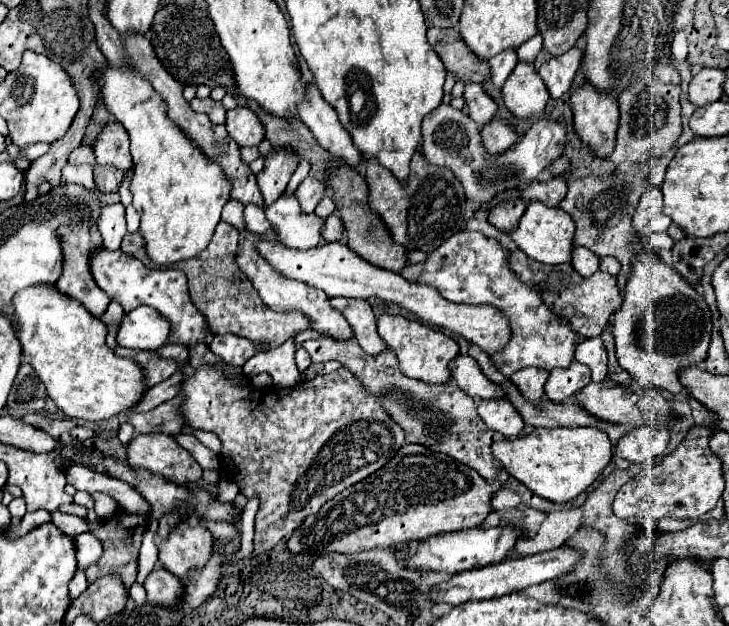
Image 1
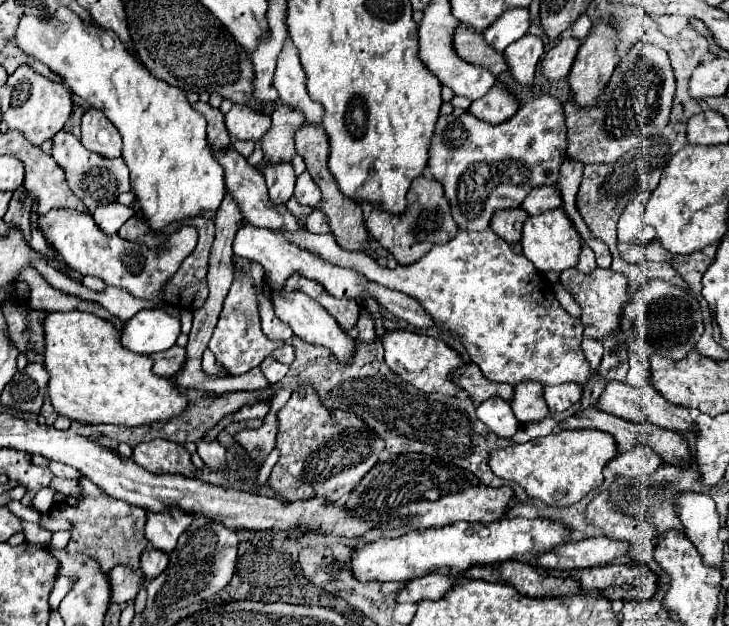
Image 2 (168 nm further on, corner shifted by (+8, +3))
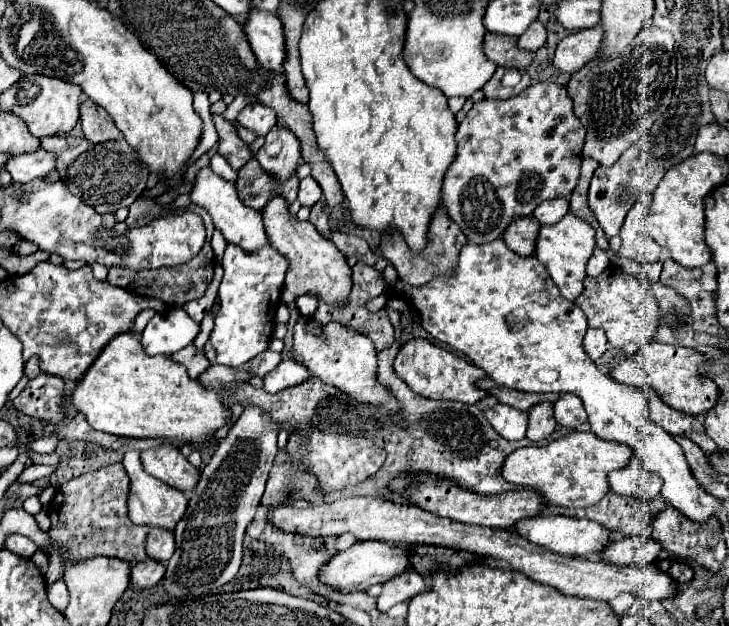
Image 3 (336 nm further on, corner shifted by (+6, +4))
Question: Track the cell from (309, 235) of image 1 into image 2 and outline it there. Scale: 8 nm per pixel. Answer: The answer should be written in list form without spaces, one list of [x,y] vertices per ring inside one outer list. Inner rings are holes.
[[[280,161],[280,163],[266,163],[262,169],[268,185],[270,199],[274,203],[286,203],[294,193],[296,175],[292,169],[292,161]]]

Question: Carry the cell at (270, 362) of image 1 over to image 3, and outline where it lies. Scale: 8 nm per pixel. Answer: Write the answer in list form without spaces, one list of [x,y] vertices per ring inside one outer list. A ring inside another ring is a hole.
[[[280,362],[272,372],[264,376],[264,390],[274,394],[278,390],[284,390],[288,386],[296,386],[310,378],[310,372],[300,362]]]

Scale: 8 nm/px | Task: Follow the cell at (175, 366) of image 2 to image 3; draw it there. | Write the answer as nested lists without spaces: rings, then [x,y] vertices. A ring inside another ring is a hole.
[[[186,346],[184,350],[178,350],[176,354],[172,354],[172,358],[174,358],[174,362],[184,364],[184,368],[192,380],[196,380],[210,366],[204,352],[196,350],[194,346]]]

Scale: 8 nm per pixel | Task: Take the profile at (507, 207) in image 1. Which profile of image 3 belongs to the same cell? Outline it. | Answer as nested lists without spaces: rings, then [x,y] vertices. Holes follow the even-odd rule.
[[[532,216],[514,218],[508,224],[508,230],[504,232],[504,242],[506,242],[506,246],[512,248],[512,252],[516,252],[520,256],[532,256],[538,228],[540,228],[540,224]]]

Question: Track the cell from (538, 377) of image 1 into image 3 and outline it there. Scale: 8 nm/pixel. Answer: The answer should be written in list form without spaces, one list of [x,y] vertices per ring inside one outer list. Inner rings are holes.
[[[542,402],[528,410],[528,432],[526,438],[542,440],[550,436],[556,428],[556,420],[552,416],[552,402]]]

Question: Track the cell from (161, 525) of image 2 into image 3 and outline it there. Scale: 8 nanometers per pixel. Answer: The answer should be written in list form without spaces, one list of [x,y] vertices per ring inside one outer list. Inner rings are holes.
[[[126,452],[122,460],[128,476],[130,476],[130,504],[128,504],[128,516],[134,524],[148,526],[148,528],[164,528],[174,530],[176,522],[184,518],[184,510],[188,506],[188,498],[184,492],[160,482],[158,478],[152,478],[148,472],[144,472],[140,464],[140,452]]]

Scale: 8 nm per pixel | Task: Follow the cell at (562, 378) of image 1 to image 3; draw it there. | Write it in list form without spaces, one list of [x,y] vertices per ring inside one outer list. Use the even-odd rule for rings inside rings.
[[[560,394],[554,404],[554,418],[560,426],[578,428],[586,422],[586,410],[580,398],[576,398],[576,394]]]

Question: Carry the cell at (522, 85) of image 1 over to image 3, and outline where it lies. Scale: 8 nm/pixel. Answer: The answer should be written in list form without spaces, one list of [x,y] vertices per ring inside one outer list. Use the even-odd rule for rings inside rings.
[[[536,20],[532,22],[532,26],[518,38],[518,48],[520,50],[528,50],[528,52],[536,52],[544,46],[546,42],[546,30],[544,26]]]

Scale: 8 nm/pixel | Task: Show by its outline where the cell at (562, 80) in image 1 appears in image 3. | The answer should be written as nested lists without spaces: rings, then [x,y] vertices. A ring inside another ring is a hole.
[[[588,28],[588,30],[574,32],[558,42],[552,64],[560,72],[574,74],[588,60],[598,56],[600,44],[602,44],[602,30],[600,28]]]

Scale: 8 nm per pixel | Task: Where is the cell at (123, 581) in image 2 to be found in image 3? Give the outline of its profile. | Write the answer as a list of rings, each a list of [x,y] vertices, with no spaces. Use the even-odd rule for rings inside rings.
[[[146,558],[144,562],[138,562],[132,572],[130,572],[130,586],[136,590],[144,590],[144,588],[152,588],[156,586],[162,576],[164,576],[164,564]]]

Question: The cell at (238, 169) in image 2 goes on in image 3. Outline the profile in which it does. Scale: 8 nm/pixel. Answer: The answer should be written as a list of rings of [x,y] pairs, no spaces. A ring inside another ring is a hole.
[[[272,196],[268,200],[268,204],[262,210],[262,218],[264,218],[264,228],[266,228],[266,234],[270,238],[270,244],[280,254],[284,254],[284,258],[288,258],[288,274],[286,274],[286,282],[284,282],[284,290],[282,290],[282,302],[292,304],[298,296],[310,294],[320,302],[328,302],[330,306],[346,304],[350,288],[352,288],[352,278],[350,278],[352,268],[346,264],[346,258],[336,250],[336,246],[330,240],[326,240],[324,236],[320,236],[318,230],[314,228],[314,224],[310,224],[308,220],[302,222],[296,216],[292,216],[290,210],[288,210],[288,202],[282,196]]]

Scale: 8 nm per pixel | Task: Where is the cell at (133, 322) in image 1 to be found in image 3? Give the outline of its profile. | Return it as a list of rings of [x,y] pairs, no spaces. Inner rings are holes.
[[[170,308],[154,314],[146,324],[140,342],[146,354],[170,356],[188,346],[196,338],[198,330],[200,326],[182,308]]]

